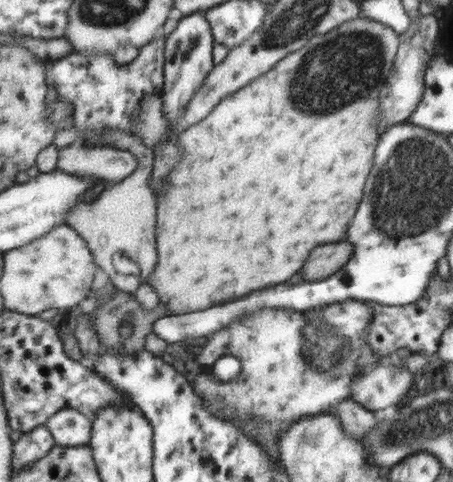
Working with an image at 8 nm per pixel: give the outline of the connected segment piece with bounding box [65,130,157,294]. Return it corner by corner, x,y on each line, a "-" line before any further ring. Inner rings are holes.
123,130
111,132
113,147
129,150
137,156
140,166
128,178
118,183
111,183
92,202
79,201
67,213
65,225
69,225
81,234
88,243
94,255
96,264
109,276
119,291
134,293
143,283
149,282
151,273
157,264
157,240
155,240
155,226
157,226
157,192
151,188
154,172
155,152
137,137
-
127,254
129,258
140,266
132,274
123,274
117,270
117,258

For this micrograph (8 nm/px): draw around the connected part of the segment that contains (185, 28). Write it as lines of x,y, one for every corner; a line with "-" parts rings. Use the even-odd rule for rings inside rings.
205,12
183,16
176,29
166,37
166,65
164,66
164,90
161,92
165,116
171,122
180,118
193,95
205,84
205,79
215,68
213,64
213,29

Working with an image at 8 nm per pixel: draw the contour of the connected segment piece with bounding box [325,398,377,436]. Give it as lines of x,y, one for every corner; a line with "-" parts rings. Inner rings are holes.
351,398
341,401
325,413
333,414
341,422
343,430
353,436
365,435
377,425
373,411
365,410

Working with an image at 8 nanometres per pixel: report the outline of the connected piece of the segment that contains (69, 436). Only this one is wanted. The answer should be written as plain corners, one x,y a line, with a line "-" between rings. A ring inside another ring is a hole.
65,408
53,414
46,424
57,445
85,446
91,444
93,438
93,419
79,412
77,408

